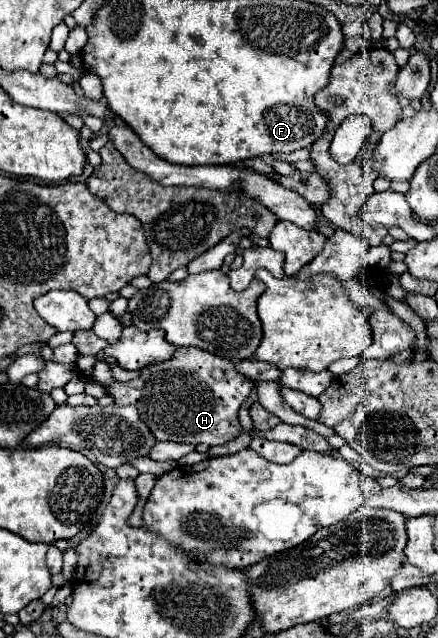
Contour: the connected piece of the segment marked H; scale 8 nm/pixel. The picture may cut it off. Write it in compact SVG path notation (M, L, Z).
M179 348L175 352L173 360L149 366L147 370L141 372L139 378L135 378L131 382L115 384L107 362L97 362L91 376L93 376L93 380L97 378L101 382L107 382L107 392L115 398L115 404L119 404L119 406L135 404L139 408L141 420L149 426L155 440L171 440L171 442L185 442L185 444L205 442L209 446L217 446L217 444L225 444L225 442L233 440L241 432L237 412L253 390L253 382L247 380L243 374L239 374L235 370L233 362L229 362L227 358L215 356L215 354L207 354L205 350L199 350L199 348Z

